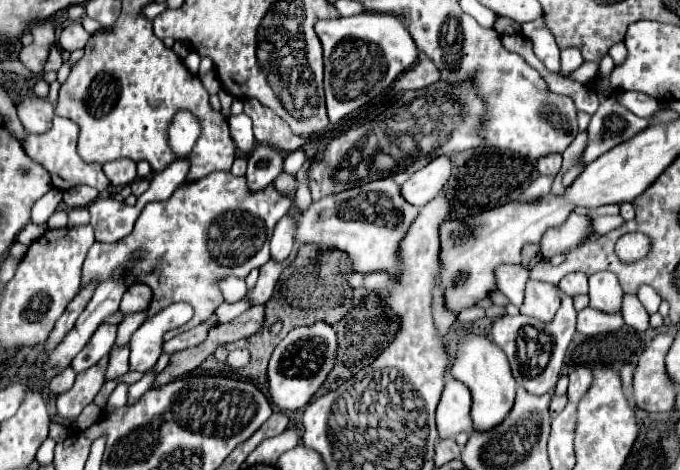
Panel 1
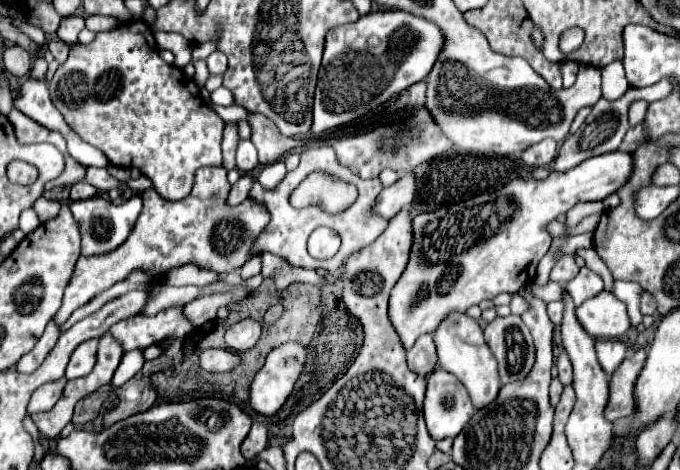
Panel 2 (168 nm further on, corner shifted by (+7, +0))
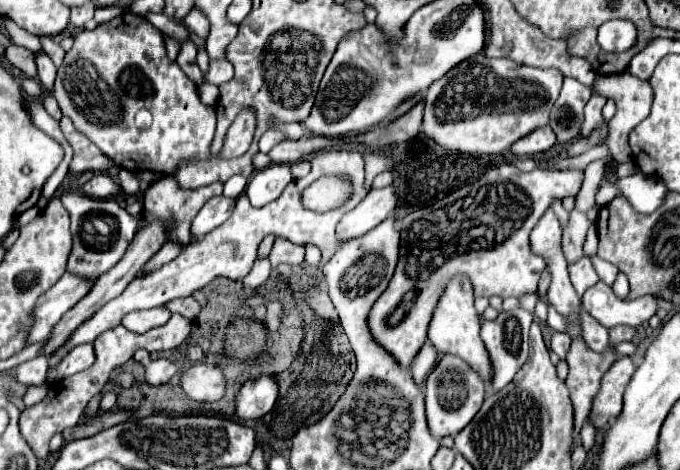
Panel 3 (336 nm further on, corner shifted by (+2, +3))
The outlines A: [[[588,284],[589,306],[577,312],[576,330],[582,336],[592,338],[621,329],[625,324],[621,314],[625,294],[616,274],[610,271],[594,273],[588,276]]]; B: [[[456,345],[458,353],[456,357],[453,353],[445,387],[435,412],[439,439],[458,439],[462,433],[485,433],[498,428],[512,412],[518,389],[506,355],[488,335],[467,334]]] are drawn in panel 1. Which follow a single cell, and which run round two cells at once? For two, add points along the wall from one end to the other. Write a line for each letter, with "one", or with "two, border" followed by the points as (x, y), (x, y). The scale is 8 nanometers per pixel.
A: two, border (589, 306), (604, 312), (620, 313)
B: two, border (448, 375), (459, 380), (469, 390), (470, 417), (473, 430)

